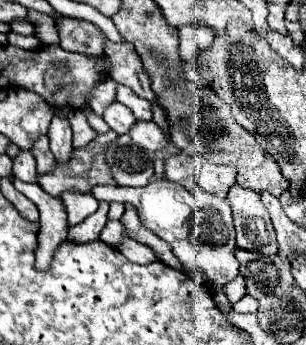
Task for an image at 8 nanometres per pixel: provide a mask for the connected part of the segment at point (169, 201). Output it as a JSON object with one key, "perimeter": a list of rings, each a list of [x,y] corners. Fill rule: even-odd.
{"perimeter":[[[167,178],[151,180],[144,187],[97,184],[91,192],[97,200],[103,200],[103,202],[131,204],[139,212],[143,226],[149,228],[161,240],[165,240],[173,248],[173,254],[189,270],[201,268],[207,274],[211,284],[225,286],[239,274],[239,264],[237,264],[237,258],[233,256],[235,252],[231,252],[235,244],[235,228],[231,220],[229,202],[225,198],[211,196],[207,192],[199,192],[195,196],[185,186],[171,182]]]}

